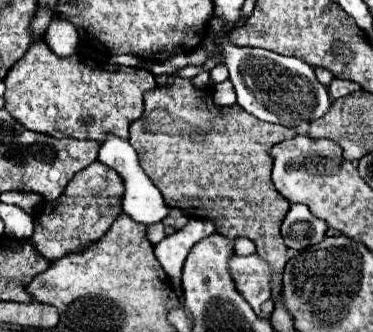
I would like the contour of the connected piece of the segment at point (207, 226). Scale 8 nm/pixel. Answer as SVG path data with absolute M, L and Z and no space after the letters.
M190 218L187 226L177 230L175 234L163 238L155 246L155 256L161 262L163 270L171 278L171 284L175 288L181 288L181 268L187 258L193 244L208 237L216 231L212 220Z

